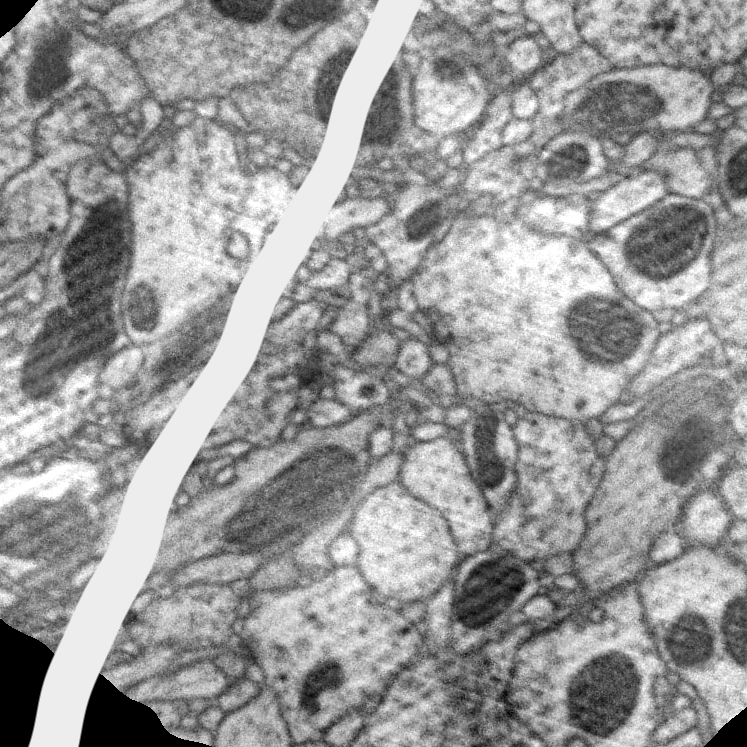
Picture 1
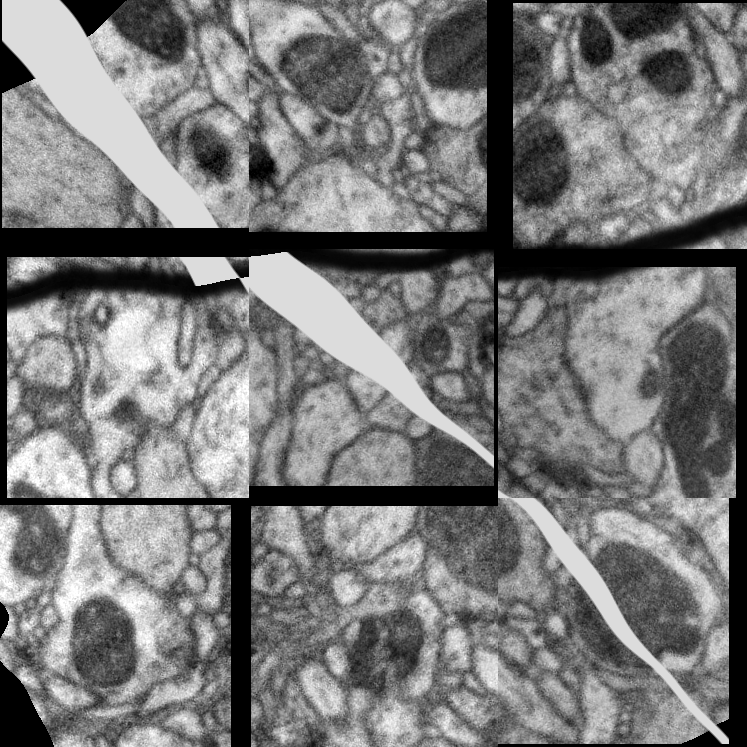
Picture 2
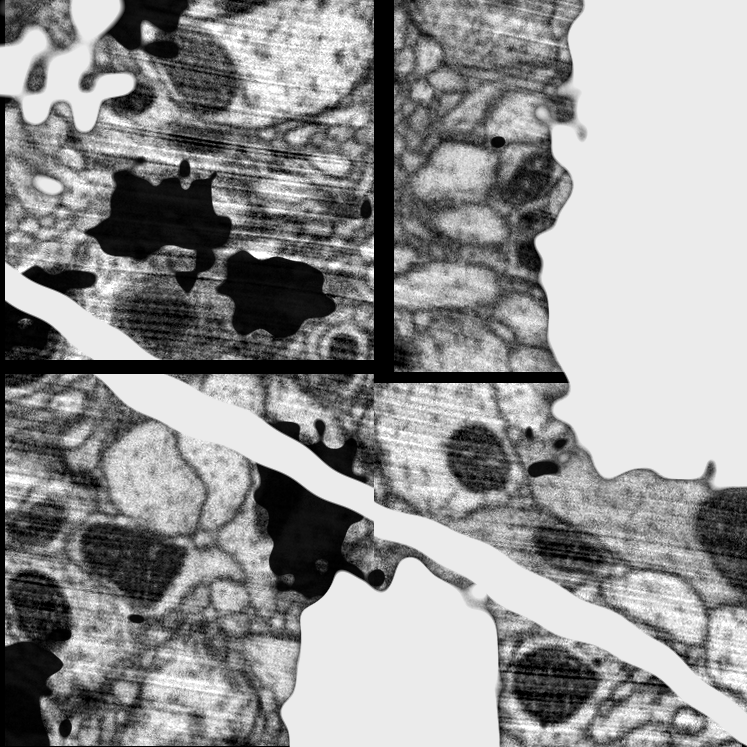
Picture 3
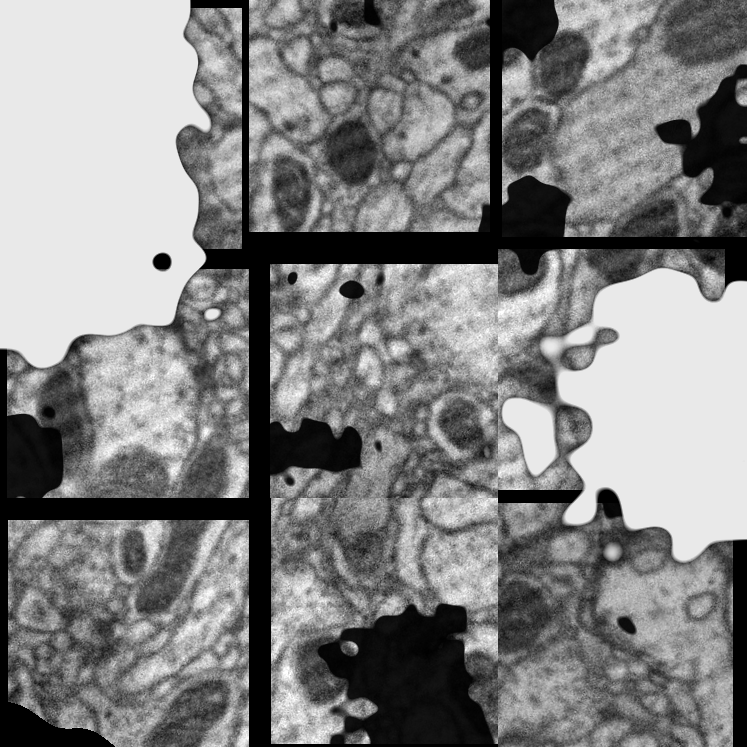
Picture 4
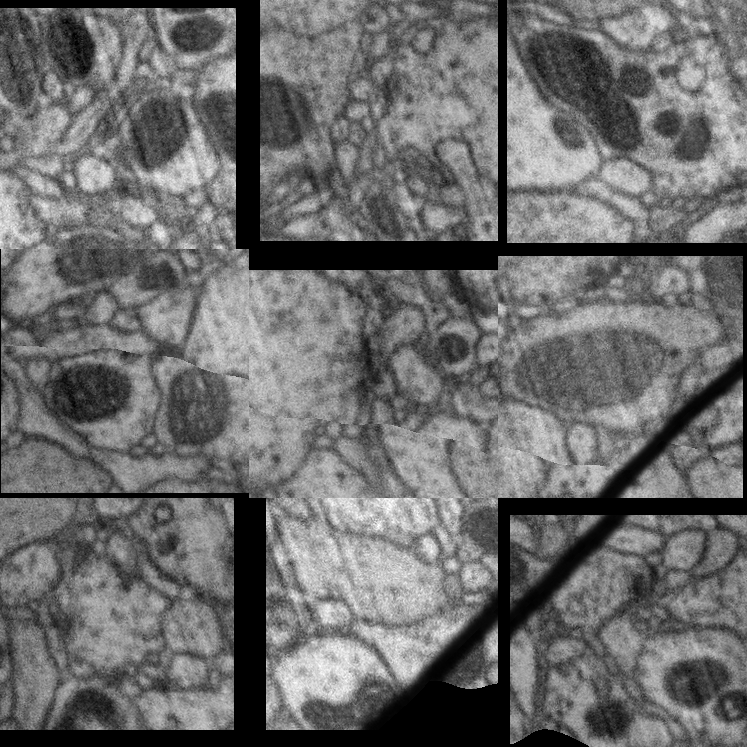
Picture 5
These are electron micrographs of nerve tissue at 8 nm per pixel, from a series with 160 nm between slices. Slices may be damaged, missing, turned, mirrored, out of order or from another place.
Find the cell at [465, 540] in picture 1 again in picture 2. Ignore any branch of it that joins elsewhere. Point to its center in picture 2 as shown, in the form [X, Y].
[326, 420]

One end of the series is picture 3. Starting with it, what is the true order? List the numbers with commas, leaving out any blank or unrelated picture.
3, 4, 1, 5, 2

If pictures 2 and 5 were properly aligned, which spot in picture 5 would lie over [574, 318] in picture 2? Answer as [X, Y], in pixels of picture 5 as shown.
[474, 161]

